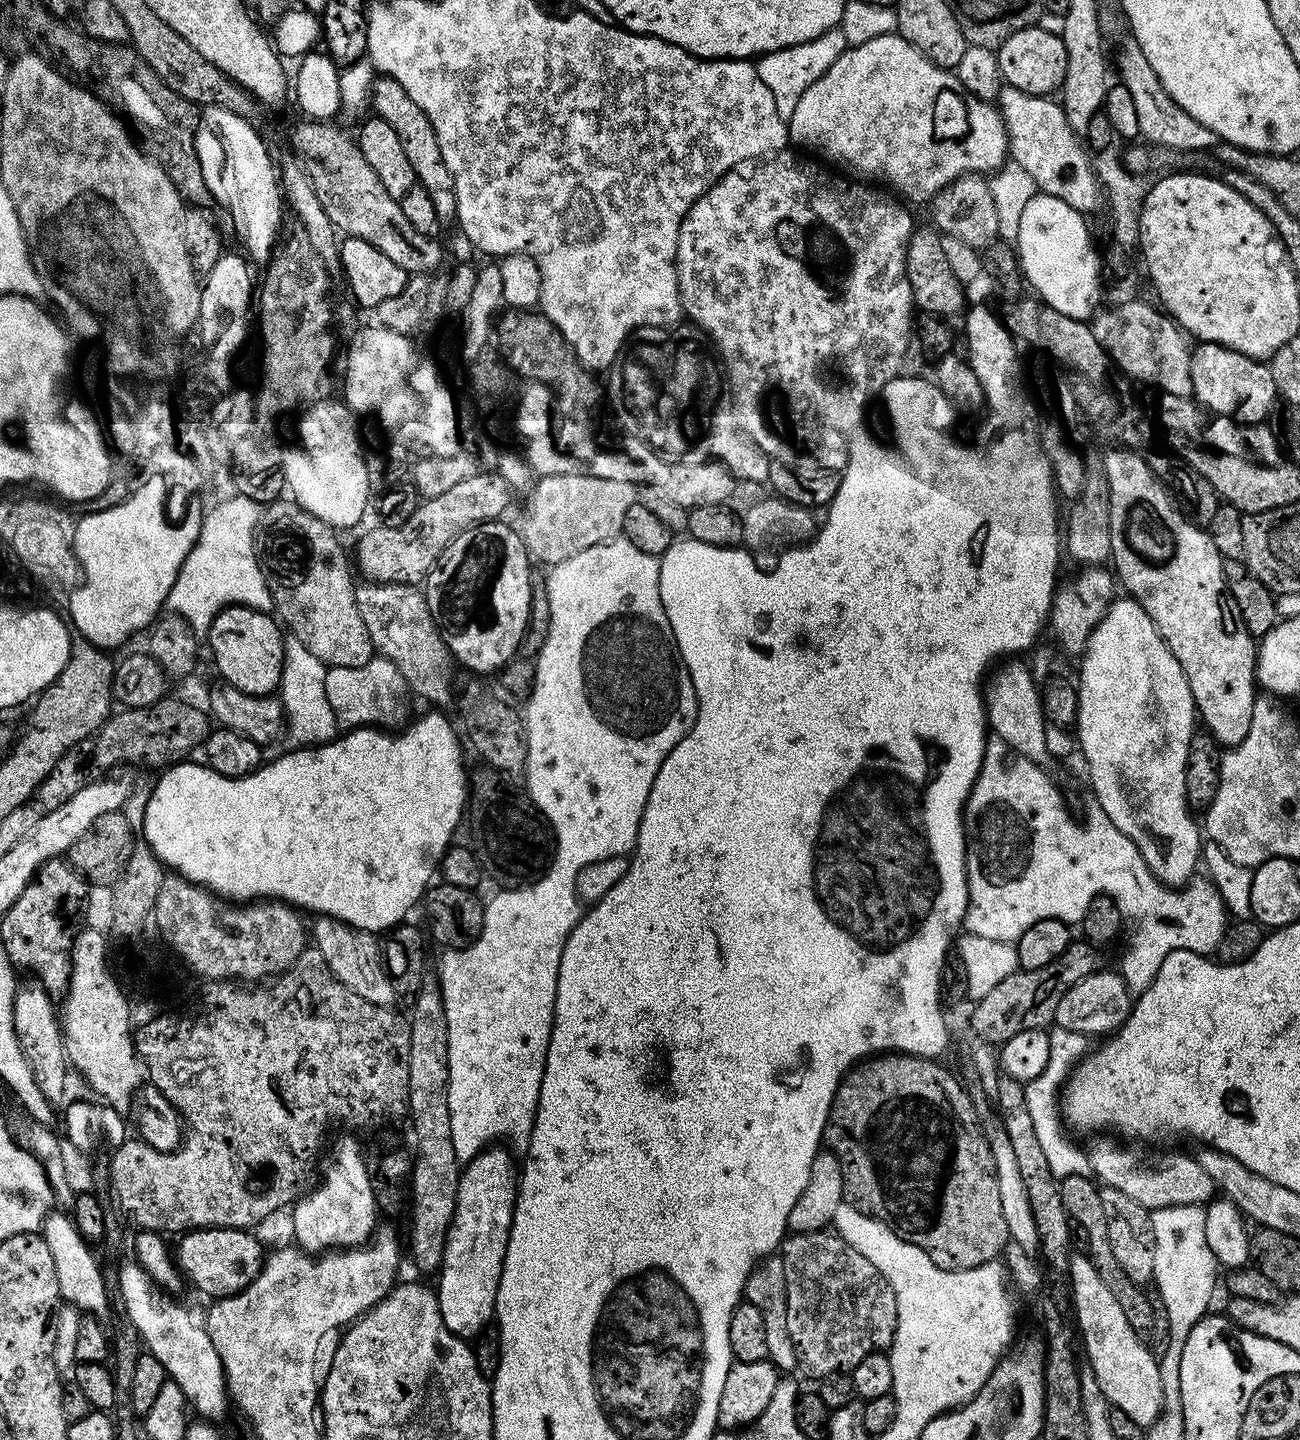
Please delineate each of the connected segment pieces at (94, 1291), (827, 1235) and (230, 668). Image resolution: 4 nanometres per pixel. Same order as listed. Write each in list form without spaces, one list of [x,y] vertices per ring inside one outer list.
[[[60,1210],[53,1211],[44,1219],[42,1235],[46,1246],[50,1246],[50,1254],[54,1254],[54,1270],[58,1270],[61,1297],[69,1304],[75,1304],[81,1313],[97,1318],[107,1317],[109,1310],[106,1286],[103,1284],[104,1272],[88,1249],[91,1248],[89,1241],[81,1240],[71,1215]]]
[[[828,1228],[793,1232],[785,1235],[778,1254],[786,1270],[786,1322],[802,1372],[819,1382],[835,1372],[851,1373],[862,1358],[891,1349],[898,1326],[894,1290],[846,1238]]]
[[[229,606],[214,618],[206,643],[212,647],[212,660],[220,671],[219,679],[223,683],[246,694],[271,696],[280,687],[284,665],[284,638],[281,625],[269,613]]]

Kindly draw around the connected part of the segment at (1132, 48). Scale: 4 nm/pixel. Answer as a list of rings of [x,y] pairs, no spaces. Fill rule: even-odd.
[[[1124,34],[1116,46],[1116,68],[1120,71],[1118,80],[1134,97],[1140,136],[1147,143],[1170,146],[1170,150],[1208,152],[1215,149],[1218,138],[1214,130],[1210,130],[1210,126],[1202,126],[1198,118],[1190,118],[1190,114],[1186,114],[1186,110],[1182,110],[1182,106],[1178,106],[1178,102],[1174,102],[1174,98],[1166,94],[1158,74],[1154,74],[1154,66],[1146,62],[1146,54],[1142,54],[1142,46],[1138,46],[1135,38],[1131,34]]]

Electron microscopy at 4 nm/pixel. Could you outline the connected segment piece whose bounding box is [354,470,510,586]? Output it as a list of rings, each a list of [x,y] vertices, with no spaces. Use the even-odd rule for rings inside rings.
[[[496,470],[479,472],[470,478],[462,478],[438,498],[423,501],[410,514],[410,522],[402,522],[397,528],[375,526],[356,544],[354,564],[364,575],[363,579],[377,584],[423,585],[438,558],[454,542],[460,532],[475,524],[487,524],[501,519],[508,508],[510,489]],[[357,564],[357,565],[356,565]]]

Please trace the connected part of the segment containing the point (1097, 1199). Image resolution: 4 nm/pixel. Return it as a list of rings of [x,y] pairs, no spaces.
[[[1087,1175],[1066,1177],[1060,1180],[1060,1193],[1062,1206],[1068,1211],[1069,1217],[1077,1225],[1080,1223],[1084,1227],[1085,1234],[1088,1235],[1088,1249],[1086,1249],[1088,1259],[1092,1261],[1098,1274],[1102,1274],[1102,1282],[1110,1286],[1114,1298],[1118,1298],[1118,1303],[1126,1313],[1130,1326],[1134,1326],[1136,1333],[1144,1338],[1153,1325],[1153,1309],[1147,1301],[1147,1291],[1141,1285],[1130,1282],[1126,1274],[1122,1274],[1122,1266],[1118,1266],[1118,1261],[1114,1258],[1114,1250],[1110,1250],[1110,1238],[1106,1234],[1106,1214],[1102,1210],[1102,1198],[1097,1181]]]

